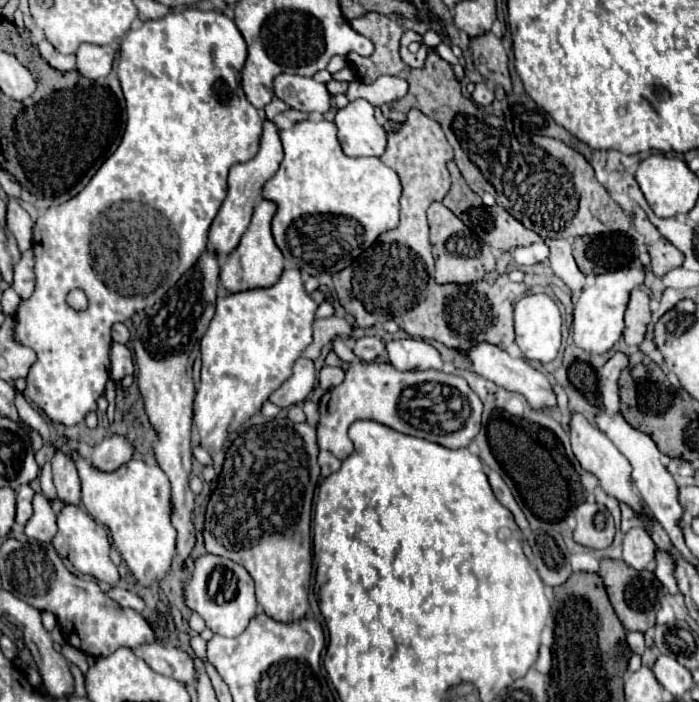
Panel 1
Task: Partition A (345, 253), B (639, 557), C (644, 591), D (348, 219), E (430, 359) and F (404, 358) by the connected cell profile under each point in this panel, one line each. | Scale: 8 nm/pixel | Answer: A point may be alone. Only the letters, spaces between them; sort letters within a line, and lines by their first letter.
A D
B
C
E F

